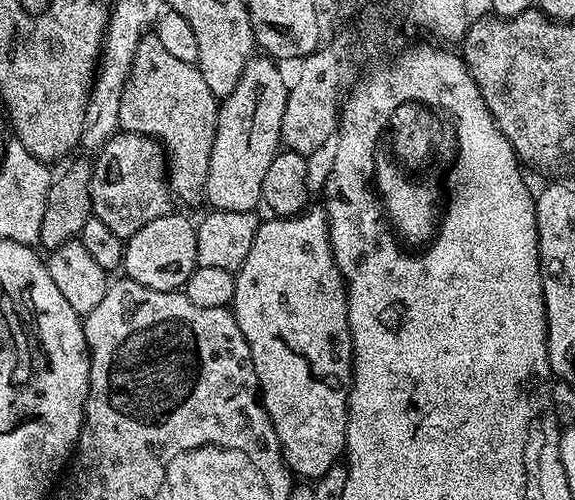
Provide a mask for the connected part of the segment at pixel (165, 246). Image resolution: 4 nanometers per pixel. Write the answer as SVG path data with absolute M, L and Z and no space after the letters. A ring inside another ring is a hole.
M173 212L142 224L124 243L123 273L138 284L155 290L179 291L198 265L197 223L184 214Z

